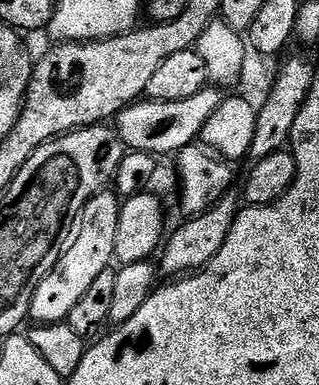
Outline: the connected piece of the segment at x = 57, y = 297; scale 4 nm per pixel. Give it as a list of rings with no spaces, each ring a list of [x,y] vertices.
[[[113,191],[97,193],[79,211],[63,241],[61,258],[39,283],[29,304],[29,317],[38,325],[54,325],[68,321],[75,303],[91,288],[91,283],[114,264],[115,227],[119,227],[122,198]]]

